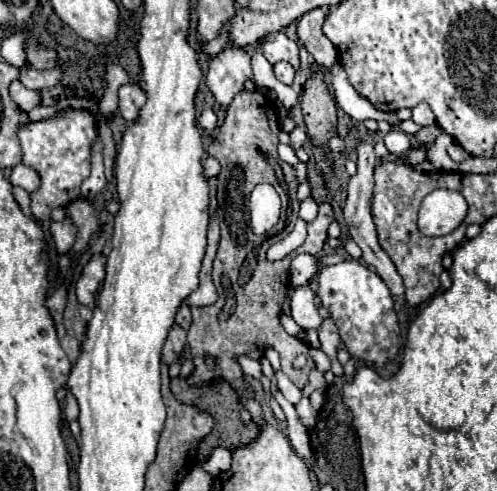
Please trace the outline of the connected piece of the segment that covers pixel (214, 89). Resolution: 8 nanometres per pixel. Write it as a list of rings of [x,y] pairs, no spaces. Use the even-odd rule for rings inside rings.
[[[227,47],[214,56],[206,74],[208,88],[222,108],[226,108],[234,96],[246,88],[246,80],[254,80],[250,54],[236,47]]]

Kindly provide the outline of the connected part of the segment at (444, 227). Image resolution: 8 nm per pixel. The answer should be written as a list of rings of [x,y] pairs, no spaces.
[[[430,192],[418,212],[418,228],[424,236],[446,236],[454,232],[466,216],[466,200],[458,192]]]

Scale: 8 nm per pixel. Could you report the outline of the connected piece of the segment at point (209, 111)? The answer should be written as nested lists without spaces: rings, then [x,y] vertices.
[[[206,108],[206,110],[202,112],[202,116],[198,118],[198,124],[200,124],[202,128],[206,128],[208,132],[212,132],[212,130],[216,128],[216,124],[218,124],[216,110],[214,110],[214,108]]]

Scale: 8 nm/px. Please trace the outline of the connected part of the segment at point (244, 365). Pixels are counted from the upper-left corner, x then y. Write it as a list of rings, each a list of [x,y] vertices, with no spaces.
[[[239,356],[236,358],[240,364],[244,374],[247,377],[259,379],[262,376],[262,368],[258,361],[248,358],[247,356]]]

